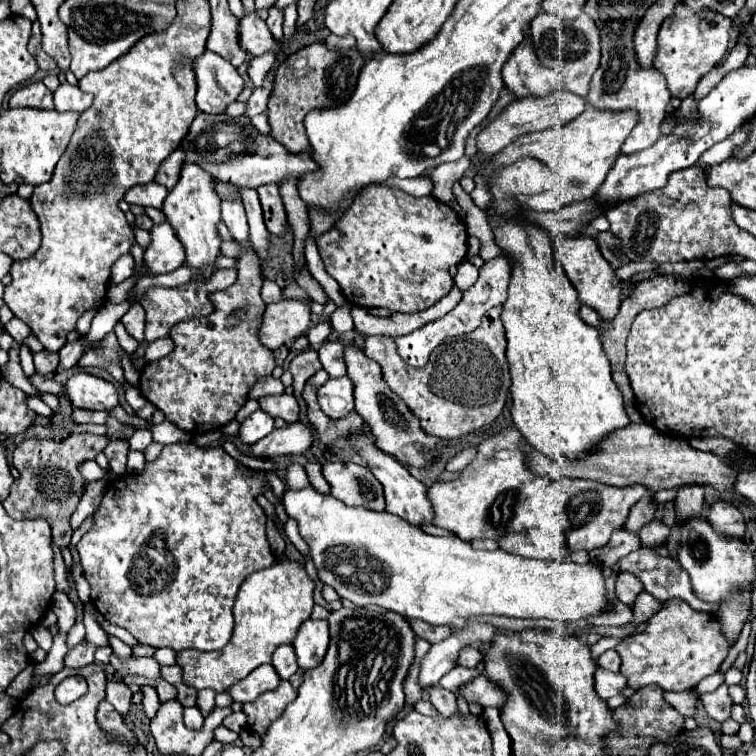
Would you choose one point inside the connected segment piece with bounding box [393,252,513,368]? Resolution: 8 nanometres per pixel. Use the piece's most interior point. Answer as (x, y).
(490, 290)

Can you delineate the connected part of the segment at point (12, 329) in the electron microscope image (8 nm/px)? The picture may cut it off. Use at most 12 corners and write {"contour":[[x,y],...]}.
{"contour":[[13,318],[5,324],[17,342],[31,336],[29,324]]}

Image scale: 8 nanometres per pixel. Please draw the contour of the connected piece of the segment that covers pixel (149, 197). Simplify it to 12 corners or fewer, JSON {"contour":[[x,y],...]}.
{"contour":[[155,182],[129,188],[129,204],[161,208],[167,188]]}

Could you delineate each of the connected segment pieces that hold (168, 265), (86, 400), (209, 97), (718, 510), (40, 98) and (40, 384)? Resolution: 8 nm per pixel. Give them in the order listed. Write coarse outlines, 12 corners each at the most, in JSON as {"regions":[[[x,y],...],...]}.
{"regions":[[[169,222],[155,224],[145,250],[149,274],[167,274],[185,262]],[[89,372],[67,380],[73,406],[111,410],[115,386]],[[213,52],[195,60],[197,106],[223,114],[245,82]],[[729,502],[711,504],[705,518],[719,534],[743,538],[745,520]],[[43,82],[15,90],[9,108],[53,108]],[[33,374],[29,378],[39,392],[55,396],[63,392],[63,386],[55,380]]]}

